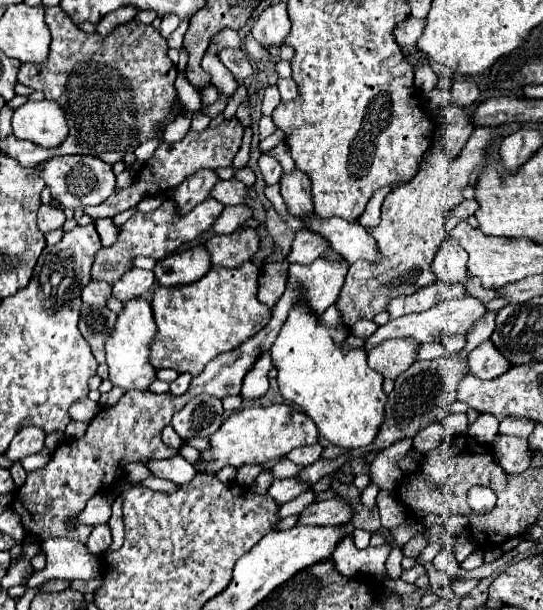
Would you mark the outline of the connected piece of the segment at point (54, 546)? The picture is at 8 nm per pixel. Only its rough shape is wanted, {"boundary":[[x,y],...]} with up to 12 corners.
{"boundary":[[43,539],[47,565],[31,587],[49,579],[95,579],[101,563],[81,541]]}

